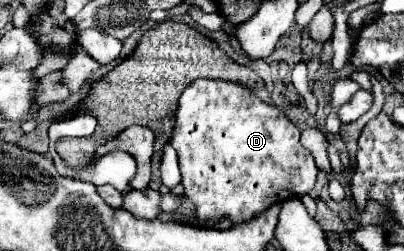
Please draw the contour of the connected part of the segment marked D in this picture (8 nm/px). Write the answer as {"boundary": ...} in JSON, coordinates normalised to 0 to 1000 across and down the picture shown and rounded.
{"boundary":[[[495,311],[460,343],[441,406],[421,574],[441,606],[455,781],[485,821],[495,876],[559,861],[574,884],[609,884],[683,805],[762,773],[787,701],[772,614],[743,574],[738,502],[723,494],[698,438],[649,406],[624,359],[569,319]]]}

